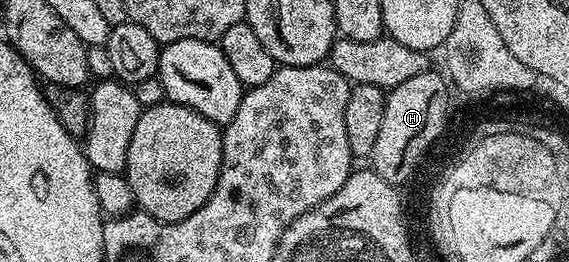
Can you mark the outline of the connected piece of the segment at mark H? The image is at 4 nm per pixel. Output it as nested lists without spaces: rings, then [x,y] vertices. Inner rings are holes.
[[[436,69],[424,71],[387,92],[382,126],[370,156],[371,170],[387,182],[389,179],[403,179],[408,175],[424,145],[440,130],[441,119],[444,119],[445,94],[450,83],[439,70],[437,71]]]

